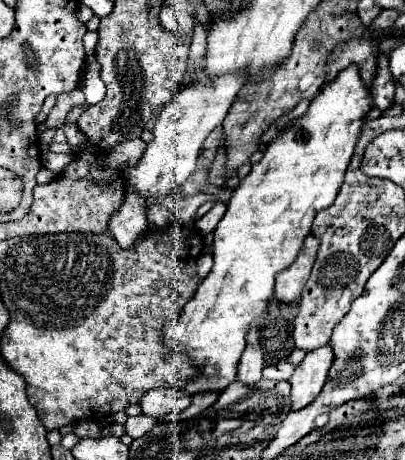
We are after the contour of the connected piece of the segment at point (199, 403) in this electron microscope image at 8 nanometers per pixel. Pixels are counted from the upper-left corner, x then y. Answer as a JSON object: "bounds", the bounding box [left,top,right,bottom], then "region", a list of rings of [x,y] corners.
{"bounds":[163,391,219,421],"region":[[[203,391],[203,393],[197,393],[197,395],[193,395],[193,401],[191,401],[191,405],[189,405],[187,411],[175,413],[175,415],[167,415],[167,417],[163,417],[163,421],[181,421],[181,419],[195,417],[201,411],[209,409],[217,401],[217,397],[219,397],[219,391]]]}

